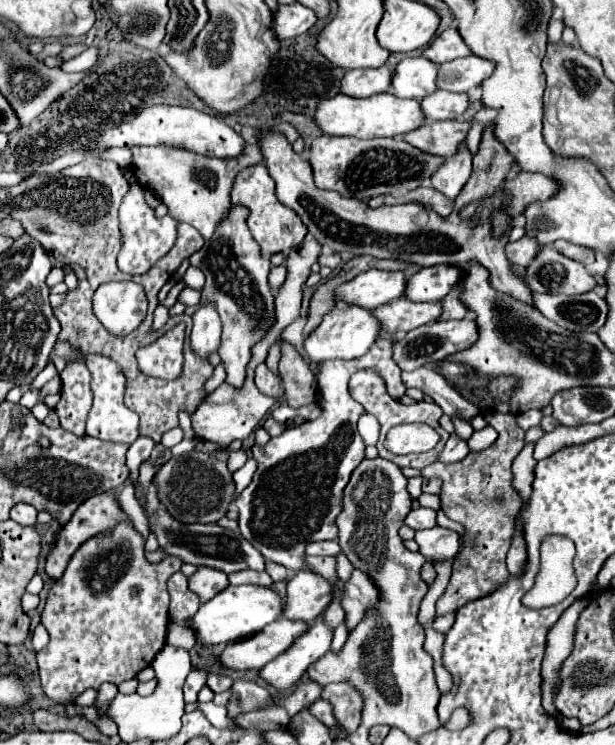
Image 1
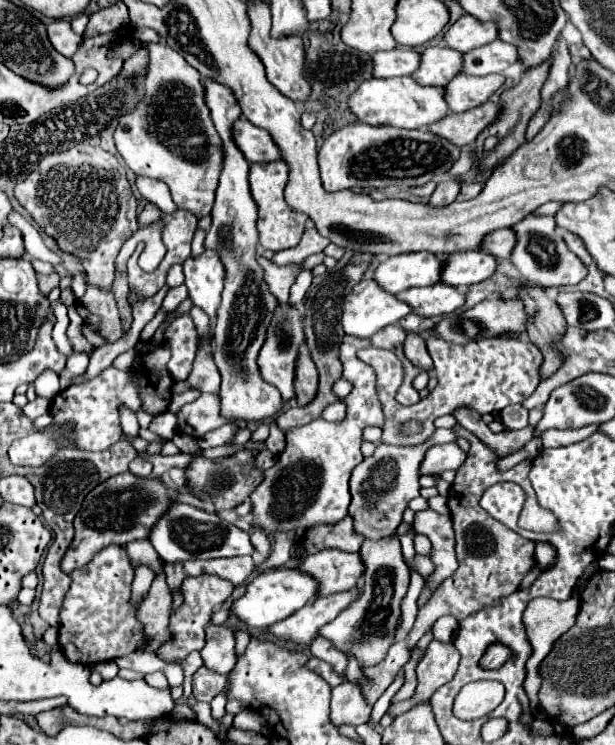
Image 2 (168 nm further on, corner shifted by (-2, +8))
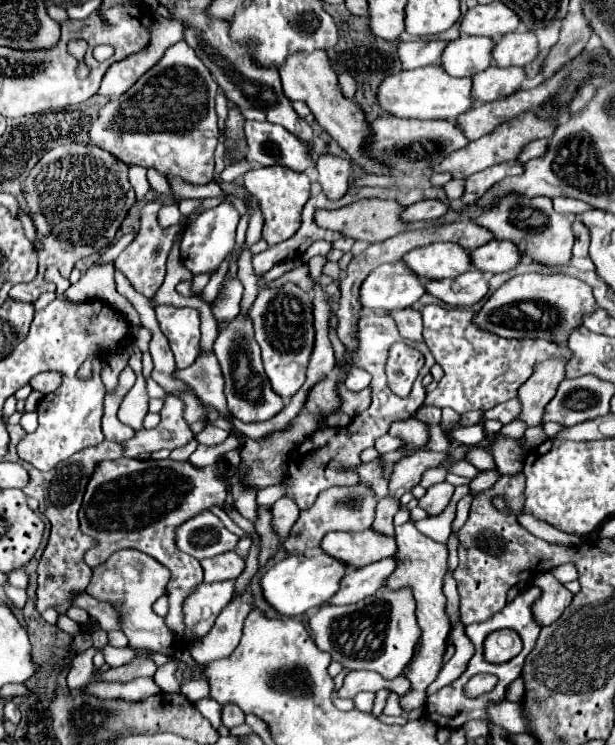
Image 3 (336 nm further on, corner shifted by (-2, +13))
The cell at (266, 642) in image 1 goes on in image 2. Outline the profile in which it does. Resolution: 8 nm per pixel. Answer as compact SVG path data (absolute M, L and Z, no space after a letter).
M353 588L349 592L339 592L329 598L317 598L307 606L299 608L295 614L291 614L291 618L285 618L283 622L269 626L269 634L305 648L317 638L319 628L323 628L327 622L339 616L339 612L347 608L349 602L353 602L357 596L359 596L359 588Z

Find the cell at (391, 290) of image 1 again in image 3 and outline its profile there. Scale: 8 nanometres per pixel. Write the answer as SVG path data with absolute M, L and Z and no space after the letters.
M431 243L409 251L403 261L423 279L445 279L471 269L471 251L455 243Z

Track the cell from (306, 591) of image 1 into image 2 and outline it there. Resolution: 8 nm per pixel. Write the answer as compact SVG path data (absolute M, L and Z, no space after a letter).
M323 550L305 556L299 568L319 582L319 596L351 590L351 586L357 586L363 574L363 562L359 554L347 554L341 550Z

